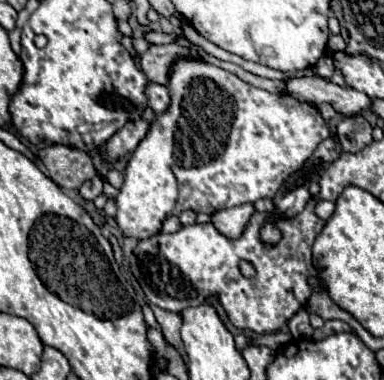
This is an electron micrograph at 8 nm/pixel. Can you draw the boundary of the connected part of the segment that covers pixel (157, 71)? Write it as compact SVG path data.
M179 44L151 46L145 54L141 54L141 70L149 76L151 82L167 86L171 66L173 66L175 62L183 60L183 58L201 60L201 56L199 56L195 50L187 48L187 46L179 46Z

